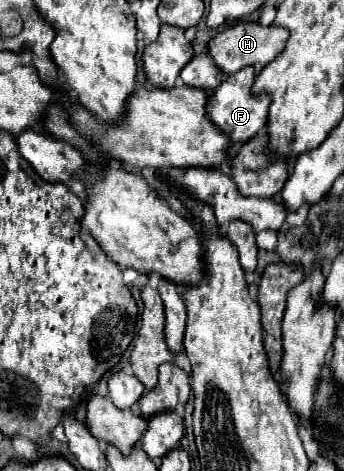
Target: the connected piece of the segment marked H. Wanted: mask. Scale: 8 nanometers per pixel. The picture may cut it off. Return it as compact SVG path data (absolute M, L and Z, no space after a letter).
M240 22L224 32L220 32L216 38L210 40L208 44L208 52L212 56L212 60L216 62L216 66L220 66L220 70L224 70L224 74L234 74L244 66L254 66L258 72L272 62L286 46L290 32L284 26L278 24L270 24L270 26L262 26L258 22Z

